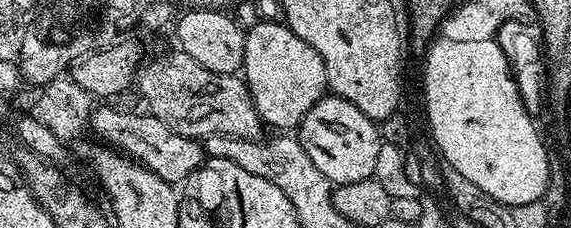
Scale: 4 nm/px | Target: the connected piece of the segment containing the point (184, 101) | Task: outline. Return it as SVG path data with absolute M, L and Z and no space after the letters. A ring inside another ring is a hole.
M183 50L160 56L145 63L138 72L138 86L148 103L147 111L157 116L172 132L193 138L210 136L241 136L247 140L261 139L261 116L252 101L248 81L231 72L206 70Z

